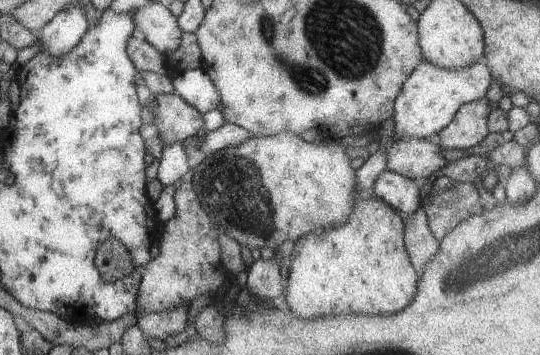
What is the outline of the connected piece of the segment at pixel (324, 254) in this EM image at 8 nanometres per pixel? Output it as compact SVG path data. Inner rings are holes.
M374 197L356 200L349 219L341 227L323 229L320 235L311 233L294 242L295 248L287 263L290 275L285 288L286 298L281 298L280 308L290 308L298 318L318 318L326 316L326 312L393 315L413 301L419 280L406 250L405 223L388 203Z

